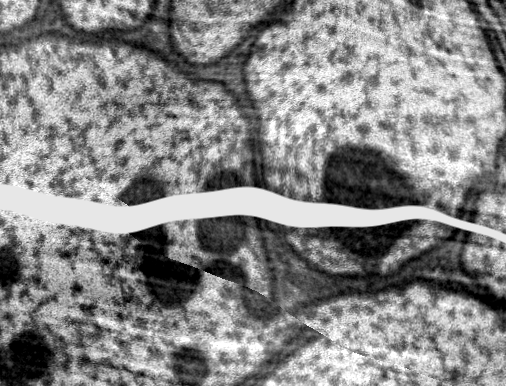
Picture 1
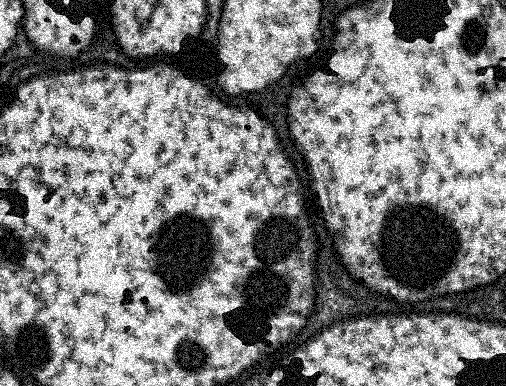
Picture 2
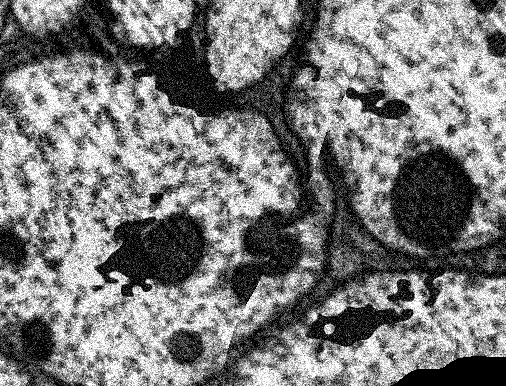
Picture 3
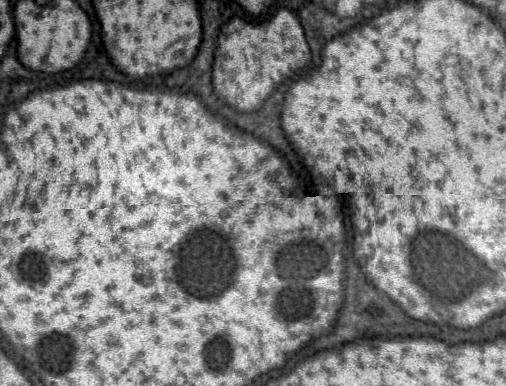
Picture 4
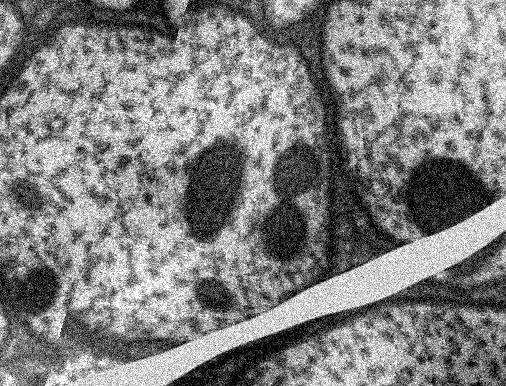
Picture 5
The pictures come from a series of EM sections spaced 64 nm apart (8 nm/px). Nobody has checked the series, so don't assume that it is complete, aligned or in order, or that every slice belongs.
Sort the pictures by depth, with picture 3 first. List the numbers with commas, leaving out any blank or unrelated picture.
3, 2, 5, 1, 4

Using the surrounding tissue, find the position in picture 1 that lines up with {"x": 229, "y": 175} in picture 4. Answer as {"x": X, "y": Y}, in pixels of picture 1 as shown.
{"x": 189, "y": 114}

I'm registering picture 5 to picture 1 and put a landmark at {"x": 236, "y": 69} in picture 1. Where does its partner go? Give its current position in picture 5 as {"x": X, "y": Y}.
{"x": 310, "y": 36}

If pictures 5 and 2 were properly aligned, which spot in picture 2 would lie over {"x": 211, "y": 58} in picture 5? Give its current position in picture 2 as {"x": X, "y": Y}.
{"x": 161, "y": 120}

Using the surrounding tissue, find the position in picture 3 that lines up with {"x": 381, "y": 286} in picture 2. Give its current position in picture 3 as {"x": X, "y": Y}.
{"x": 393, "y": 243}

